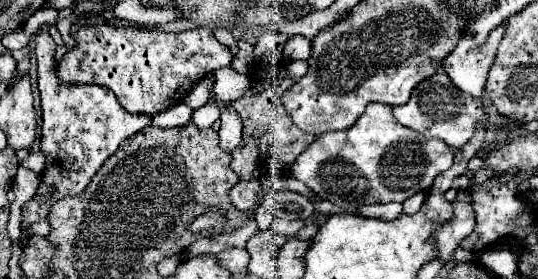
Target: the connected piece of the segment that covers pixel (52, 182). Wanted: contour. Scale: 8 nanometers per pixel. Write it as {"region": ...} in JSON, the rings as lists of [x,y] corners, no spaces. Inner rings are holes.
{"region":[[[41,30],[35,34],[35,52],[37,52],[37,64],[39,64],[39,80],[37,80],[37,88],[41,92],[41,108],[43,108],[43,130],[41,130],[41,150],[47,154],[47,166],[43,170],[43,180],[49,182],[49,186],[55,186],[55,194],[49,198],[49,202],[39,202],[39,200],[31,200],[23,206],[23,246],[27,246],[27,226],[37,222],[37,220],[45,220],[49,214],[51,204],[55,204],[55,200],[61,200],[63,196],[75,196],[77,192],[81,192],[87,182],[91,180],[91,176],[97,172],[97,168],[109,158],[113,156],[113,152],[117,150],[119,142],[141,132],[143,128],[151,126],[151,118],[145,114],[129,114],[127,110],[123,110],[117,102],[117,98],[113,96],[113,92],[109,88],[103,86],[65,86],[57,82],[57,72],[55,72],[55,42],[49,36],[47,30]]]}

